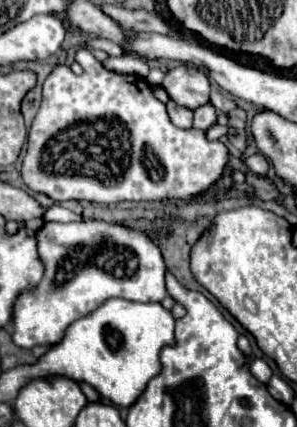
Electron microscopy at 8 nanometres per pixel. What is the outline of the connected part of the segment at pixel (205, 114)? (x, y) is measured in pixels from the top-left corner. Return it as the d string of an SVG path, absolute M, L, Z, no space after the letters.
M206 103L206 105L202 105L202 107L198 107L194 111L194 123L192 123L192 127L208 129L214 123L216 123L216 111L214 111L214 107L210 103Z

